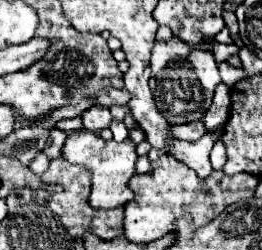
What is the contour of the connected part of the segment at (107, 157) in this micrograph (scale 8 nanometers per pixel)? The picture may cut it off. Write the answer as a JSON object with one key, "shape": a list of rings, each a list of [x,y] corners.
{"shape":[[[81,130],[81,132],[71,132],[65,140],[65,146],[61,150],[61,156],[75,164],[83,166],[89,176],[91,176],[91,194],[89,194],[89,206],[95,210],[111,210],[127,204],[133,198],[131,188],[127,186],[127,180],[135,174],[135,144],[127,138],[125,142],[115,142],[115,140],[101,140],[101,136]]]}

